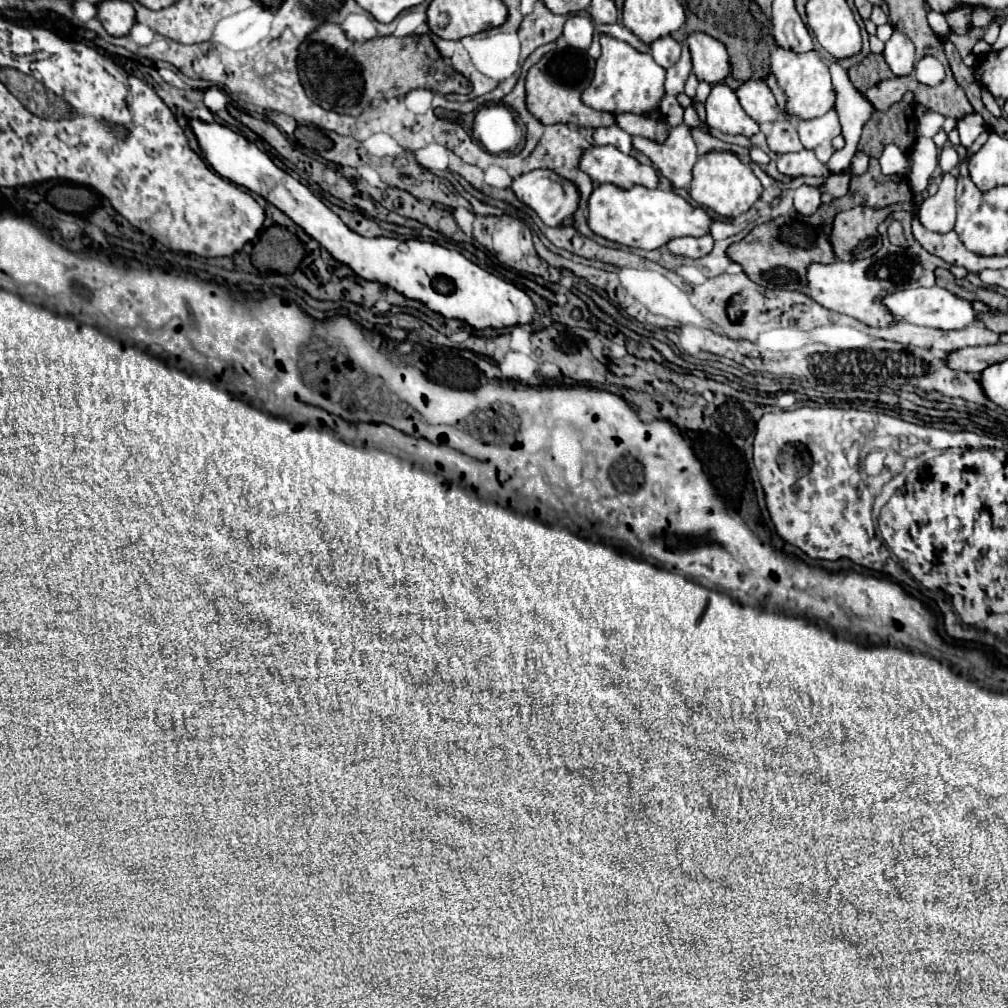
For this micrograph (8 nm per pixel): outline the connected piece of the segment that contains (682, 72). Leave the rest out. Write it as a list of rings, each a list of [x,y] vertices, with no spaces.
[[[683,46],[683,48],[685,50],[681,52],[679,62],[666,70],[664,88],[667,95],[677,96],[679,92],[683,92],[685,80],[691,72],[691,56],[689,56],[687,46]]]

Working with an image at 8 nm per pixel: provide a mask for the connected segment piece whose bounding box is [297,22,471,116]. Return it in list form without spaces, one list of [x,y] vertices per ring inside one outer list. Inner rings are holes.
[[[321,24],[307,36],[303,42],[303,54],[297,60],[297,74],[299,80],[307,92],[307,96],[319,104],[325,110],[333,110],[339,114],[349,114],[349,116],[359,116],[373,98],[383,98],[385,94],[389,96],[405,96],[407,92],[415,88],[427,88],[437,94],[469,94],[471,92],[471,82],[453,70],[445,60],[439,56],[437,48],[429,40],[429,36],[407,36],[407,38],[395,38],[395,36],[385,36],[385,38],[373,38],[367,42],[351,42],[347,40],[345,32],[337,24]]]

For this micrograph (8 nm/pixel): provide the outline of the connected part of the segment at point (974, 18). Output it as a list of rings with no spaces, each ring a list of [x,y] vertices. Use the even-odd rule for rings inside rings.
[[[975,8],[973,14],[971,14],[971,24],[973,24],[975,28],[983,28],[983,26],[987,26],[987,24],[991,22],[993,16],[995,16],[995,14],[993,14],[993,12],[987,12],[985,8]]]

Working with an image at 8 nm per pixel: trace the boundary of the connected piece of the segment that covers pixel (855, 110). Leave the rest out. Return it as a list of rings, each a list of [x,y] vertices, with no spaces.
[[[837,62],[829,64],[829,72],[833,78],[833,90],[835,90],[835,112],[843,126],[841,134],[845,138],[843,148],[845,148],[845,168],[847,168],[849,160],[857,152],[861,128],[871,118],[873,104],[859,90],[855,90],[855,86],[847,76],[847,70],[843,70]]]

